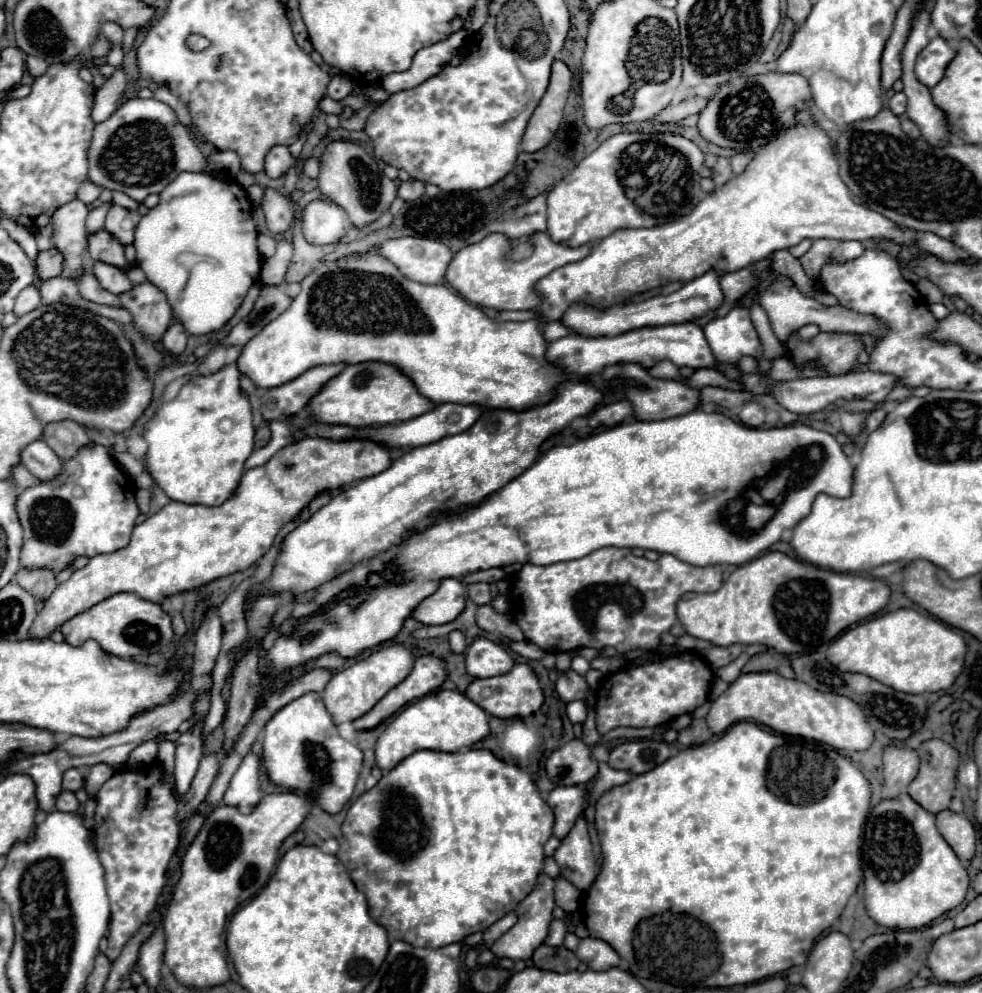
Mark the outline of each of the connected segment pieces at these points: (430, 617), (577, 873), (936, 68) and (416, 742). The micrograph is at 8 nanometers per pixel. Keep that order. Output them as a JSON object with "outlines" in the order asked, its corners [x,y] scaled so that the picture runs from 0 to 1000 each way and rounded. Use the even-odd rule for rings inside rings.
{"outlines":[[[[452,582],[442,598],[432,602],[422,614],[420,622],[430,628],[454,628],[473,614],[473,588],[466,582]]],[[[589,824],[585,834],[572,846],[570,854],[564,858],[564,866],[570,878],[589,896],[597,898],[607,884],[607,864],[603,860],[603,850],[595,824]]],[[[957,36],[949,38],[945,46],[935,54],[933,60],[933,77],[935,81],[949,89],[957,83],[957,77],[961,77],[961,68],[965,66],[965,60],[969,60],[974,52],[965,46],[965,42]]],[[[444,695],[415,709],[391,735],[383,747],[383,769],[387,775],[399,775],[407,765],[426,755],[466,757],[473,751],[499,739],[497,719],[466,695]]]]}

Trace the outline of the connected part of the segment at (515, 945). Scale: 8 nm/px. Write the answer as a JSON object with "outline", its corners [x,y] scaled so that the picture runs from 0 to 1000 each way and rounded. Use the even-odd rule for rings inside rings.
{"outline":[[[550,880],[548,888],[546,888],[546,894],[525,912],[527,928],[513,943],[509,943],[509,947],[505,947],[505,951],[501,953],[501,959],[507,965],[538,967],[542,963],[542,959],[558,943],[558,933],[562,928],[562,914],[564,914],[564,886],[560,882],[556,882],[556,880]]]}

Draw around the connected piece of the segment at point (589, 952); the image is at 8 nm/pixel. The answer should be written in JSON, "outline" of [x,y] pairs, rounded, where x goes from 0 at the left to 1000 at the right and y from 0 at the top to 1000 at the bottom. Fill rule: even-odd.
{"outline":[[[609,945],[591,947],[587,963],[597,969],[603,977],[619,977],[631,971],[631,963],[625,959],[625,955]]]}

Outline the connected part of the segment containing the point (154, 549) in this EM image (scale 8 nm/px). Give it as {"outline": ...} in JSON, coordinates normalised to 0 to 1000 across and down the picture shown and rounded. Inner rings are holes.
{"outline":[[[314,439],[314,441],[305,443],[303,447],[295,447],[295,449],[287,451],[269,469],[263,469],[263,471],[248,475],[242,491],[224,510],[212,512],[212,510],[191,510],[185,506],[171,506],[159,518],[151,520],[145,528],[136,530],[130,550],[126,550],[114,558],[100,558],[100,560],[92,562],[92,566],[86,572],[77,574],[67,586],[63,586],[57,592],[57,596],[47,604],[43,616],[35,624],[35,628],[31,632],[31,642],[49,642],[49,638],[53,634],[61,632],[61,628],[65,628],[65,624],[69,624],[69,620],[77,620],[77,616],[86,616],[86,612],[94,612],[94,608],[100,608],[102,604],[106,604],[114,598],[120,598],[120,596],[134,596],[147,604],[165,608],[165,604],[169,604],[177,598],[198,594],[198,592],[204,592],[220,582],[251,574],[275,554],[283,534],[291,526],[295,526],[299,520],[303,520],[308,516],[308,512],[322,497],[326,497],[330,493],[346,491],[350,487],[356,487],[358,483],[381,479],[383,475],[389,475],[391,471],[395,471],[395,467],[397,467],[395,453],[387,451],[387,447],[379,447],[379,443],[340,445],[340,443],[330,443],[324,439],[320,439],[320,441]]]}

